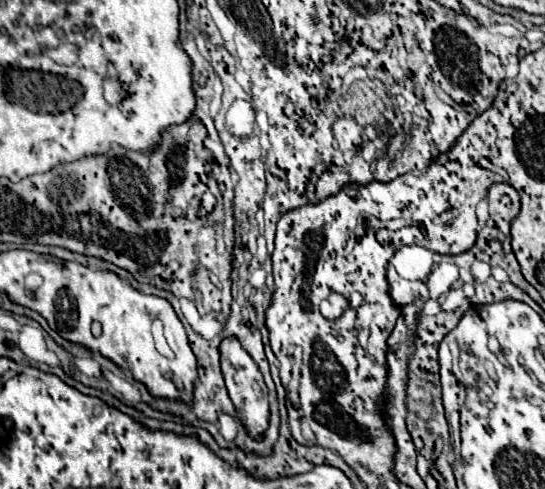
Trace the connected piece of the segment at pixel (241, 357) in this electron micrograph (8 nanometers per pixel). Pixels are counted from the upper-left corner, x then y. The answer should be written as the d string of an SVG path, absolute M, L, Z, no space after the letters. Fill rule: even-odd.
M226 338L222 340L220 346L220 354L222 354L222 374L226 380L226 388L230 394L230 400L236 408L236 418L244 424L246 432L254 438L260 440L262 434L268 428L270 422L270 406L268 406L268 388L264 384L264 378L256 366L256 362L242 350L240 342L236 338Z

